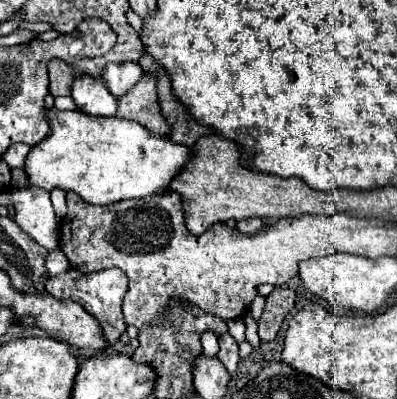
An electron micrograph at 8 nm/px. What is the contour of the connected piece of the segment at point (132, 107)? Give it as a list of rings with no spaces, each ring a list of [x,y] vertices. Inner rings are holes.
[[[142,77],[134,89],[130,89],[124,97],[118,97],[116,117],[130,119],[144,125],[152,135],[166,135],[168,123],[160,115],[160,107],[156,101],[156,79]]]

